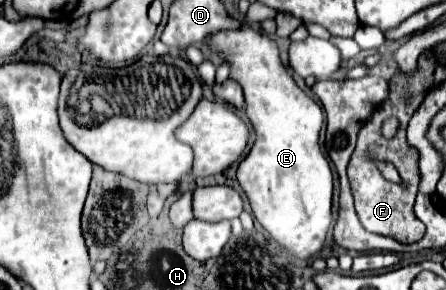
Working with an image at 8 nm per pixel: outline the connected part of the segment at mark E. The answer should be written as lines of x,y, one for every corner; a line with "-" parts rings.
250,28
224,30
208,38
208,44
212,50
220,52
226,62
230,62
232,66
230,78
240,82
240,86
244,88
246,114
256,132
256,142
250,154
238,166
238,182
250,200
256,220
266,232
270,232
270,238
292,256
300,260
308,260
324,248
326,232
332,226
334,178
330,164
320,152
320,144
318,144
324,114
320,106
308,94
304,94
294,82
294,78
286,72
278,56
278,46
266,34
258,34

